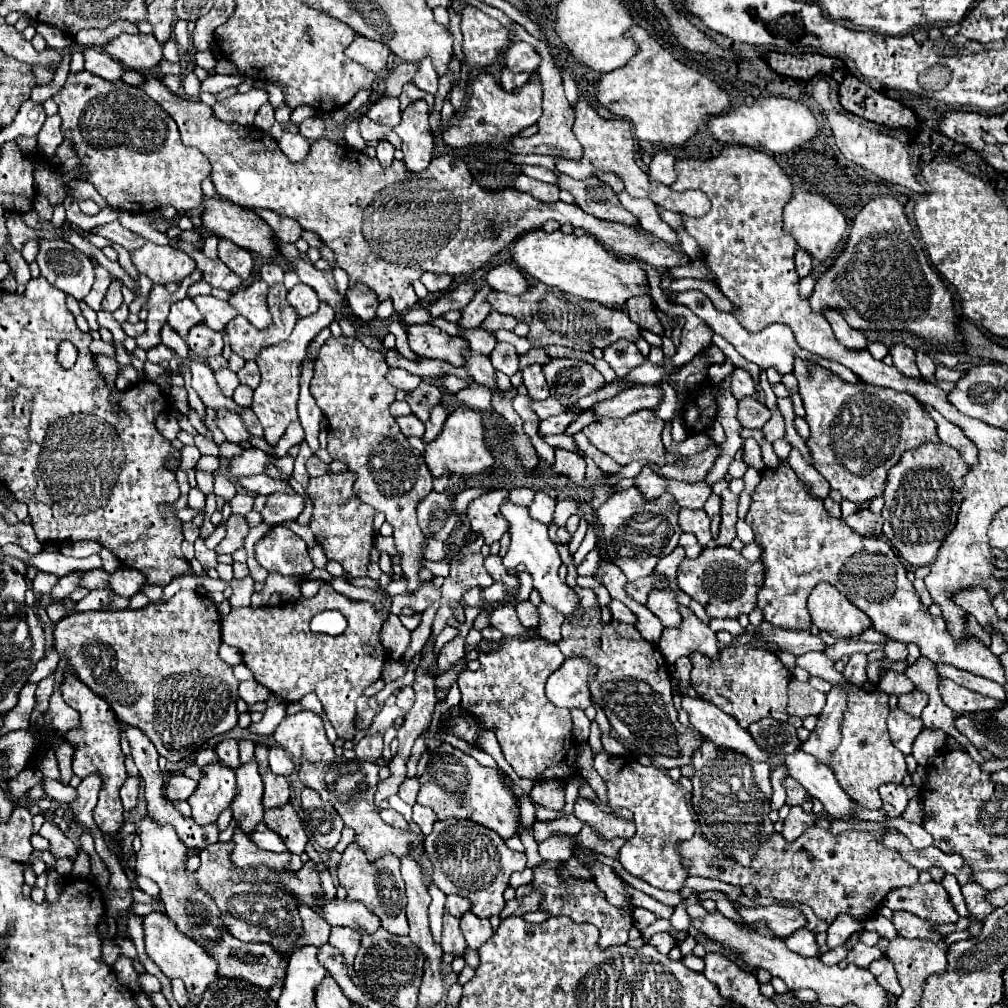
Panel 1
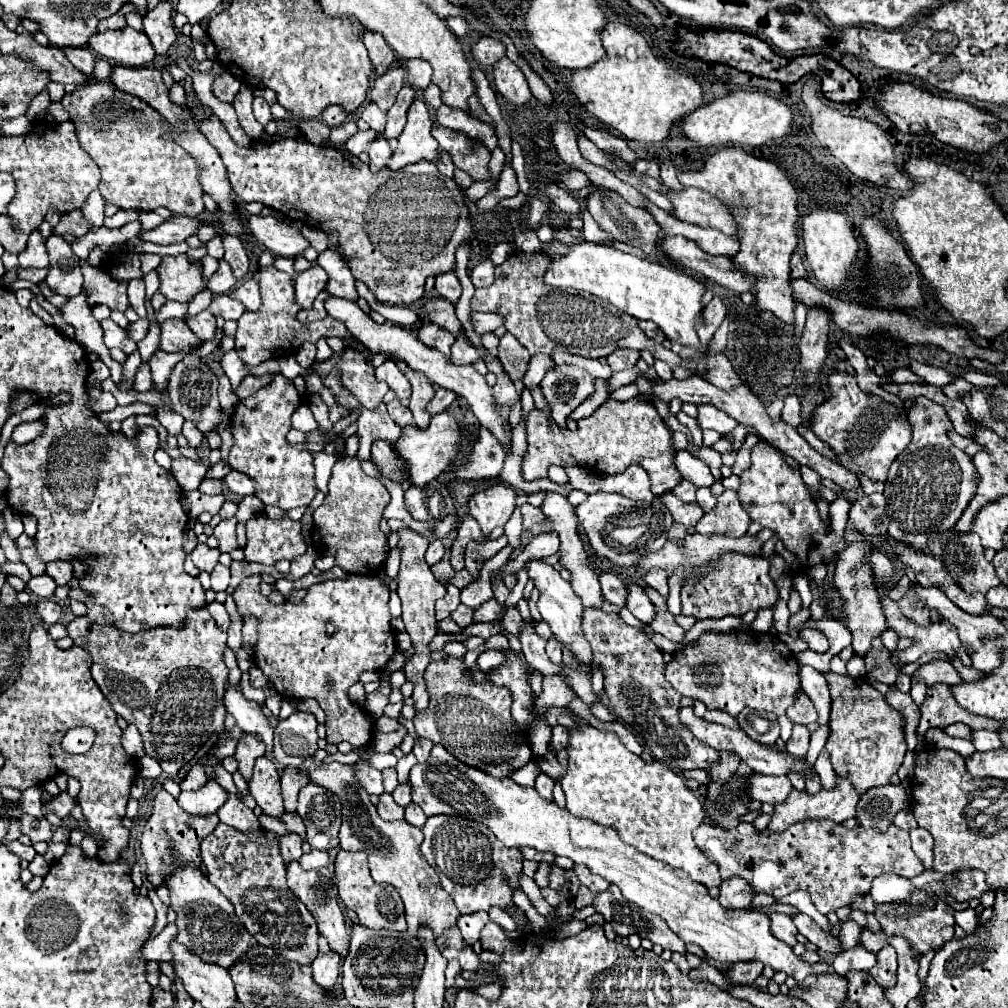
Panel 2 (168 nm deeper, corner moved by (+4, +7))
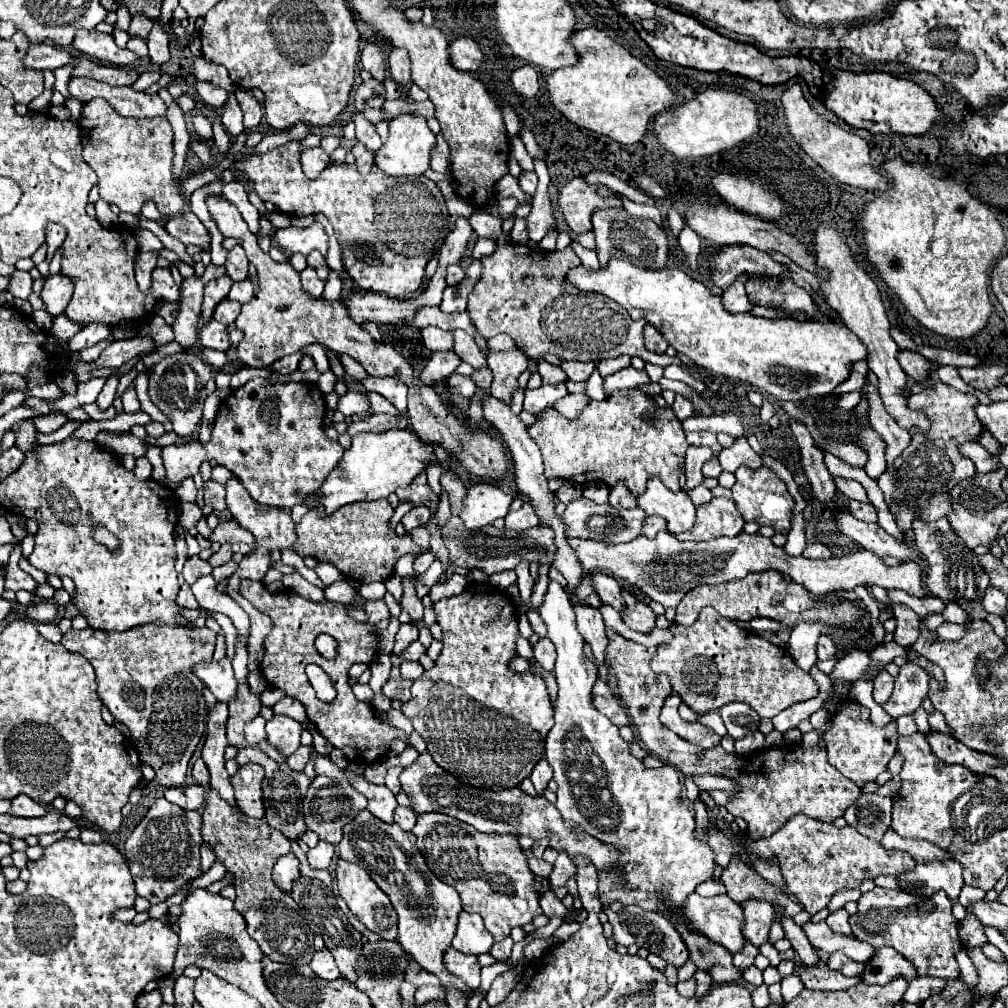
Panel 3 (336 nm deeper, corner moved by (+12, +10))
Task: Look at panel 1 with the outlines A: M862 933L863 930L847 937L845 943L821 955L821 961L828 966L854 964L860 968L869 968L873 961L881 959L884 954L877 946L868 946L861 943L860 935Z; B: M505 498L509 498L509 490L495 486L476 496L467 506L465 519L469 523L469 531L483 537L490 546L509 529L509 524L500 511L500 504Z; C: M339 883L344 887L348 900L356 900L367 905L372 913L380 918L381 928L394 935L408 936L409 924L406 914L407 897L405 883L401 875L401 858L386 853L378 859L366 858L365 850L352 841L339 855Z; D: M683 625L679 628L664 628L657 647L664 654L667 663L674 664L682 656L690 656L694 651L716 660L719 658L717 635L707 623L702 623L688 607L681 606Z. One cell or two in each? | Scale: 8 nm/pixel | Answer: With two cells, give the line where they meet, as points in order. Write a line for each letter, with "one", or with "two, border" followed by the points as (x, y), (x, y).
A: two, border (859, 942), (847, 953), (839, 964)
B: one
C: one
D: one

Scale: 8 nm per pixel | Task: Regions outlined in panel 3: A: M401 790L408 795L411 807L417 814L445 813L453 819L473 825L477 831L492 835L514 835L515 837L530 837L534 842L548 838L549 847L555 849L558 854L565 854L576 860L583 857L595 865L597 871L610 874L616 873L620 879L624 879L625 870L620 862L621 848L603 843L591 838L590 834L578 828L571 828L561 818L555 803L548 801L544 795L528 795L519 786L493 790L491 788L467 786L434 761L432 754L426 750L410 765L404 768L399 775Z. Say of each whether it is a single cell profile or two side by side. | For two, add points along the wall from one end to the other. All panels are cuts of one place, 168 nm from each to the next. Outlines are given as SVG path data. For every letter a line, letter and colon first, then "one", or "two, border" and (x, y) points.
A: one

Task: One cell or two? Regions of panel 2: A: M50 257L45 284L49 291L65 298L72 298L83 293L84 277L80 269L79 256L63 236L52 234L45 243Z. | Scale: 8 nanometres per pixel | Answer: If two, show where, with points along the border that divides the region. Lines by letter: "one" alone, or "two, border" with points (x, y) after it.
A: one

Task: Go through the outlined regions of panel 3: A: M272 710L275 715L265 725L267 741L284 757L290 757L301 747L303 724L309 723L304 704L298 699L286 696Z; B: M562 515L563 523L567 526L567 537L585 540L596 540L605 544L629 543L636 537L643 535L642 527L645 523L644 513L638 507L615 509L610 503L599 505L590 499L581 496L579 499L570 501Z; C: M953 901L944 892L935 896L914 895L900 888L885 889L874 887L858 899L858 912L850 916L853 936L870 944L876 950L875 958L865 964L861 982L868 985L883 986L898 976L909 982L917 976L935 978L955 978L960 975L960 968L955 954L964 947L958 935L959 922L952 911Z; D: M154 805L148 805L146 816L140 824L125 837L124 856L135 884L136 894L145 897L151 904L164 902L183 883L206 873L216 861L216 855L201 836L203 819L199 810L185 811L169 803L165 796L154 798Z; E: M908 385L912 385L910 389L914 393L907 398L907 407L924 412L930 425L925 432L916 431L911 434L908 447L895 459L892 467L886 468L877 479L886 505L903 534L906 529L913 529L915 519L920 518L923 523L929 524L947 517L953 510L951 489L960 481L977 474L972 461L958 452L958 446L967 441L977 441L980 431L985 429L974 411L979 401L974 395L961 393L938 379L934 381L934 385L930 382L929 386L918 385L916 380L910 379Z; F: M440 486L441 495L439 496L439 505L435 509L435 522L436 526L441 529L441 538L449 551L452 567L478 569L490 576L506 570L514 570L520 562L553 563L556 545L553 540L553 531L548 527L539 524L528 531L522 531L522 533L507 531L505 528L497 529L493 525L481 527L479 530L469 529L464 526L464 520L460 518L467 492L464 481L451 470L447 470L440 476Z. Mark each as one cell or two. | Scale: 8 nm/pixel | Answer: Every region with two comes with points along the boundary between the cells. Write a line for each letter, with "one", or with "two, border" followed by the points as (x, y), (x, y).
A: two, border (275, 714), (286, 714), (302, 724)
B: one
C: two, border (876, 950), (882, 946), (891, 946), (912, 964), (917, 975)
D: two, border (203, 841), (199, 846), (199, 868), (202, 873)
E: one
F: two, border (441, 488), (448, 497), (451, 515), (441, 529)

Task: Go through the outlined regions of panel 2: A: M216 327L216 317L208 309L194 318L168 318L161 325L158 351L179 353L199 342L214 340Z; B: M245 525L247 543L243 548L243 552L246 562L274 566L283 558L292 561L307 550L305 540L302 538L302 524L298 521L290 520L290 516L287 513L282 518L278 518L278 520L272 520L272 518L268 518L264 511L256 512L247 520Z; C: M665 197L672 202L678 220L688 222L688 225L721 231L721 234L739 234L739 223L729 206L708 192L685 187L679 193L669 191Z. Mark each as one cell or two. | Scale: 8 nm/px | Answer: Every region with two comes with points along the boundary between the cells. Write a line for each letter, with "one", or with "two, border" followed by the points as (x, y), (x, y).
A: two, border (184, 318), (185, 323), (201, 341)
B: one
C: one

